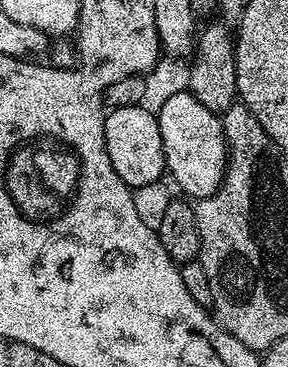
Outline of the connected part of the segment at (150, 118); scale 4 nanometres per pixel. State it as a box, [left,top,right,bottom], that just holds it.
[104,104,166,188]

